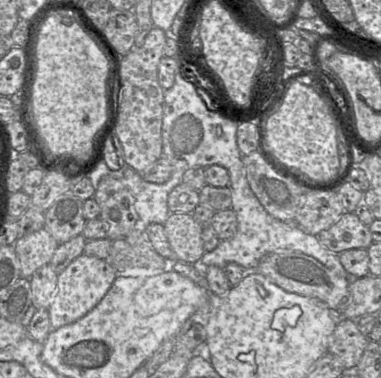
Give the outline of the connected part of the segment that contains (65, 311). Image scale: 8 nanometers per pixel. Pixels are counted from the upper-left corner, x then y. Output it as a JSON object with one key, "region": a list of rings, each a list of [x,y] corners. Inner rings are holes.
{"region":[[[81,254],[75,258],[57,278],[57,292],[48,307],[51,329],[73,323],[90,312],[106,295],[114,280],[116,270],[108,262],[94,256]]]}

